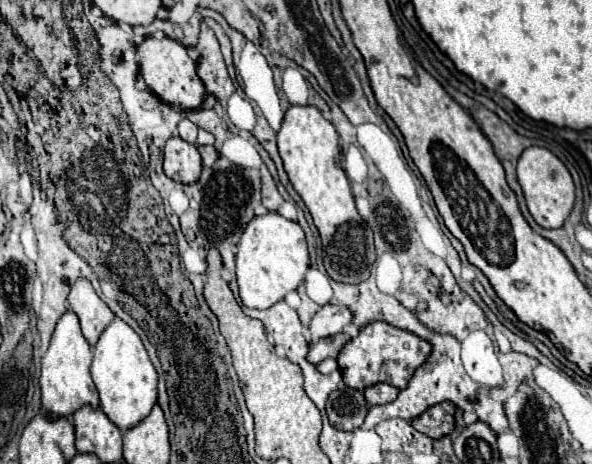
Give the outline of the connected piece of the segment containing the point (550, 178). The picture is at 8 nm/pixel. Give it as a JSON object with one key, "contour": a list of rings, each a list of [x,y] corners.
{"contour":[[[530,146],[522,152],[518,160],[518,182],[536,224],[542,228],[560,228],[574,206],[574,182],[568,168],[550,150]]]}

